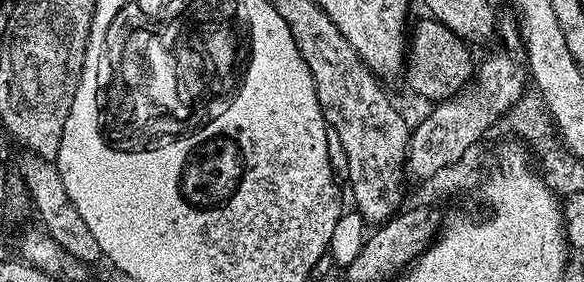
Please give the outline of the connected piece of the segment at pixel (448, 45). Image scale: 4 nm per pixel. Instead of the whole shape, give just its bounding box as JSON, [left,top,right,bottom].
[404,17,476,101]

